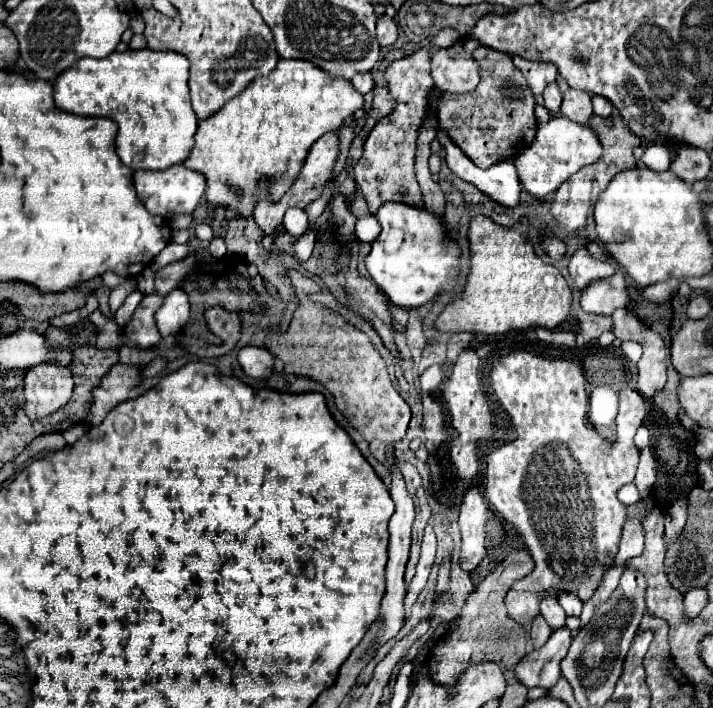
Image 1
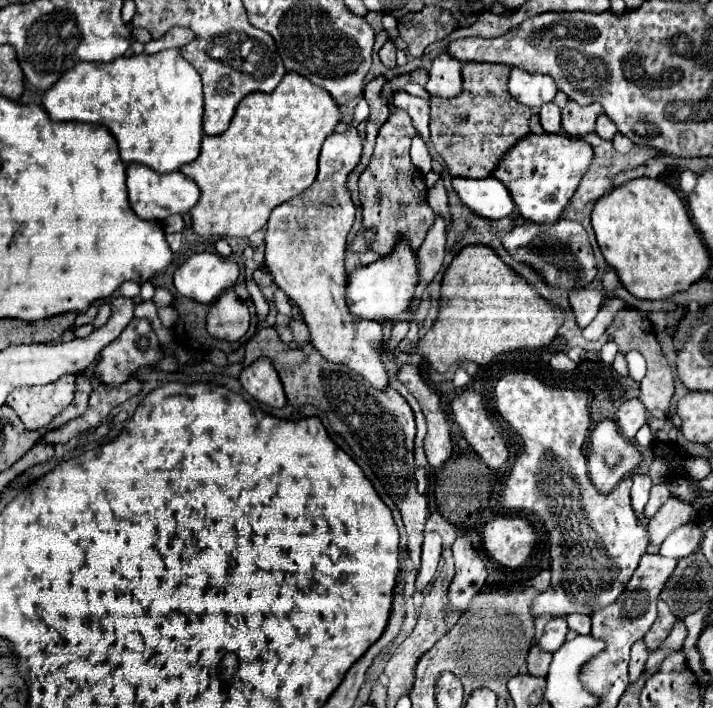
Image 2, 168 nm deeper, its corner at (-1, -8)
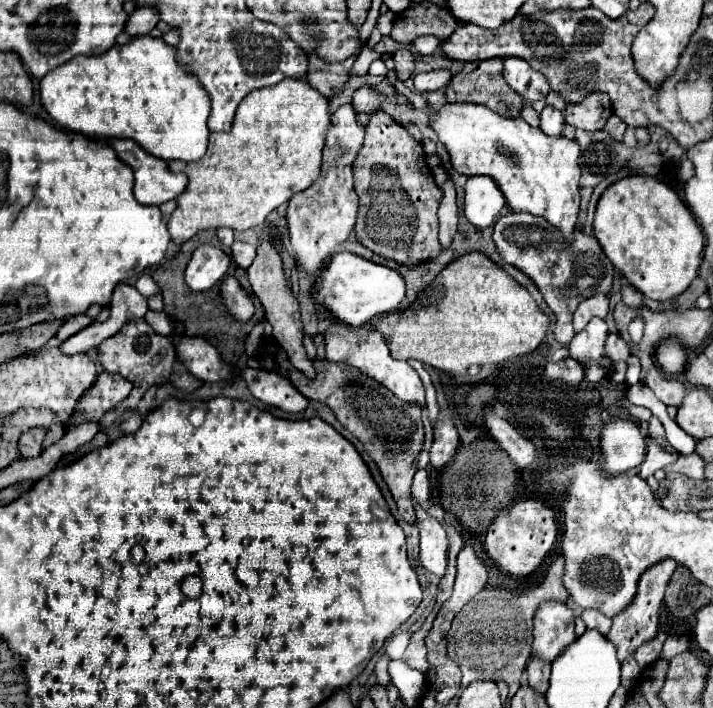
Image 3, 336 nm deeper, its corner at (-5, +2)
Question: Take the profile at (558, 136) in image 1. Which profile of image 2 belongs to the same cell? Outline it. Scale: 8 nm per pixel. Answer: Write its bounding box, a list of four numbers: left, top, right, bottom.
[492,133,594,223]

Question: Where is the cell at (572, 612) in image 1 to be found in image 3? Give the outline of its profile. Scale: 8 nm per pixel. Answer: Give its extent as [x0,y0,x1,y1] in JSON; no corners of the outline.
[580,609,612,637]

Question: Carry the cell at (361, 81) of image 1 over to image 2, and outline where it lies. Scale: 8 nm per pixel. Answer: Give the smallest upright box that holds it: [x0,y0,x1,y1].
[264,99,388,389]

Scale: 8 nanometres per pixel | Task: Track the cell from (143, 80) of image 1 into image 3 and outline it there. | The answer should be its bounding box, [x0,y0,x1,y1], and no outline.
[40,35,210,161]

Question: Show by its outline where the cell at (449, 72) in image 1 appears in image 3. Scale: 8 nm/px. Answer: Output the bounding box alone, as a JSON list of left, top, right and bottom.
[414,71,452,93]

